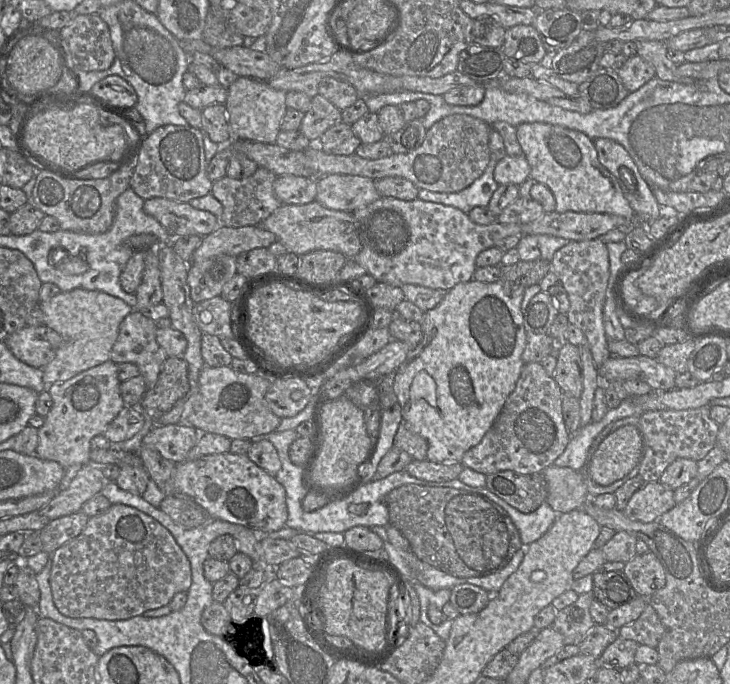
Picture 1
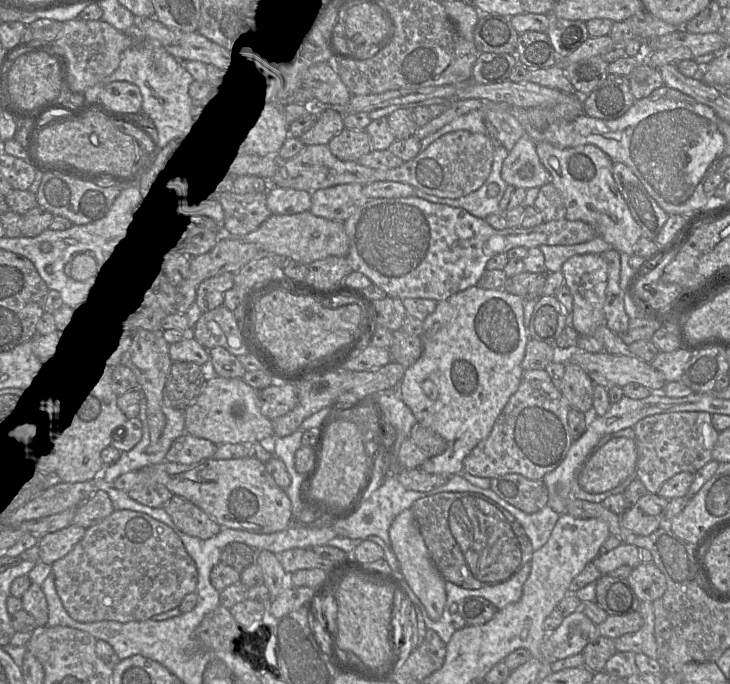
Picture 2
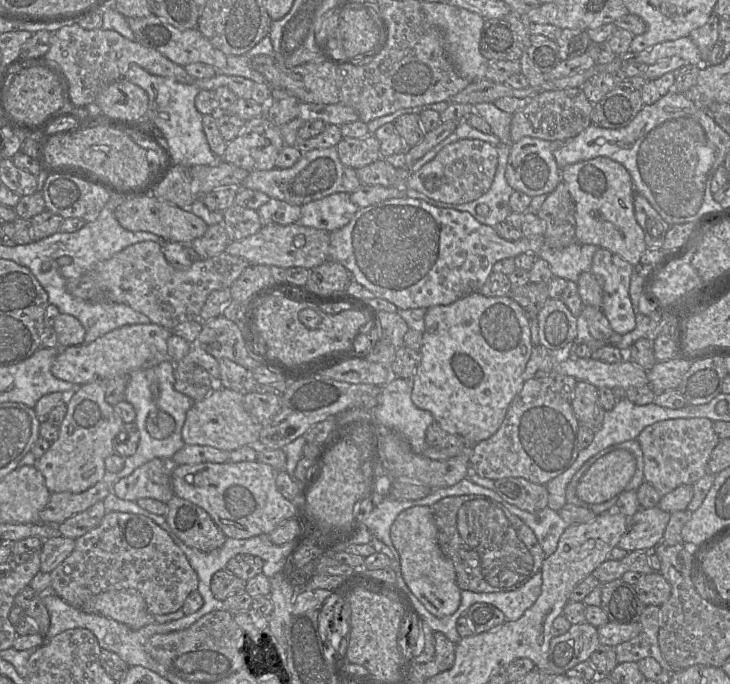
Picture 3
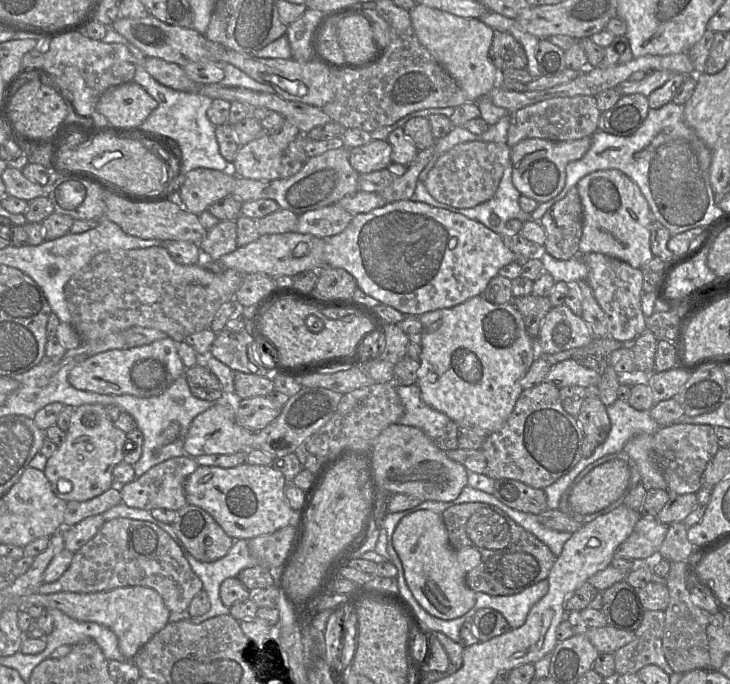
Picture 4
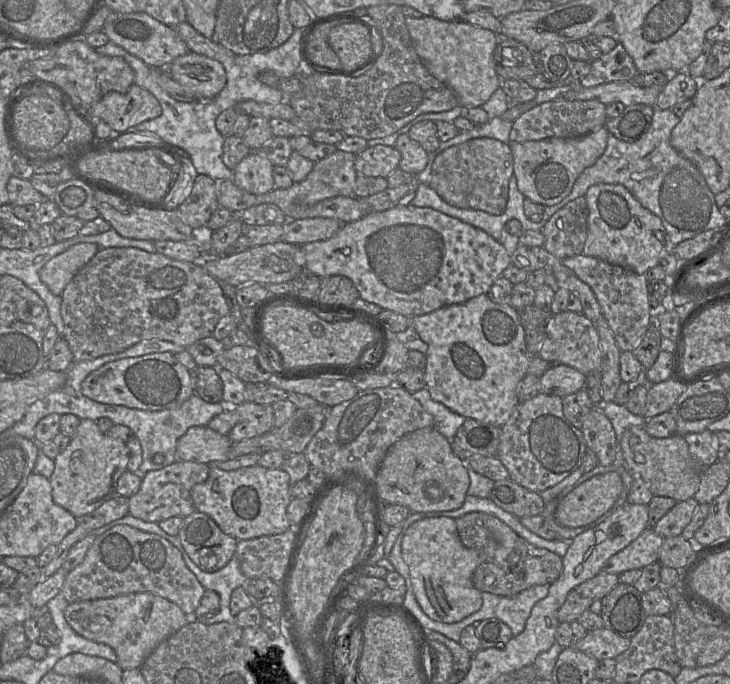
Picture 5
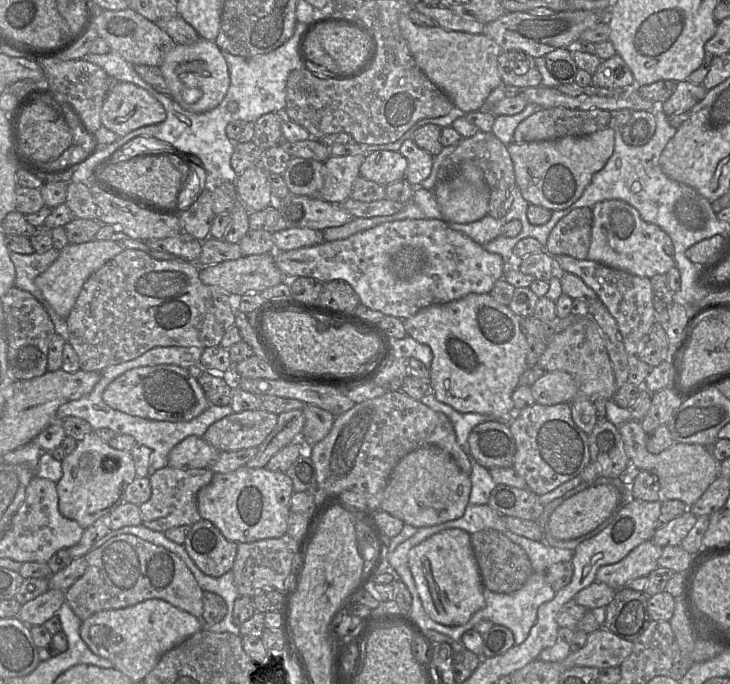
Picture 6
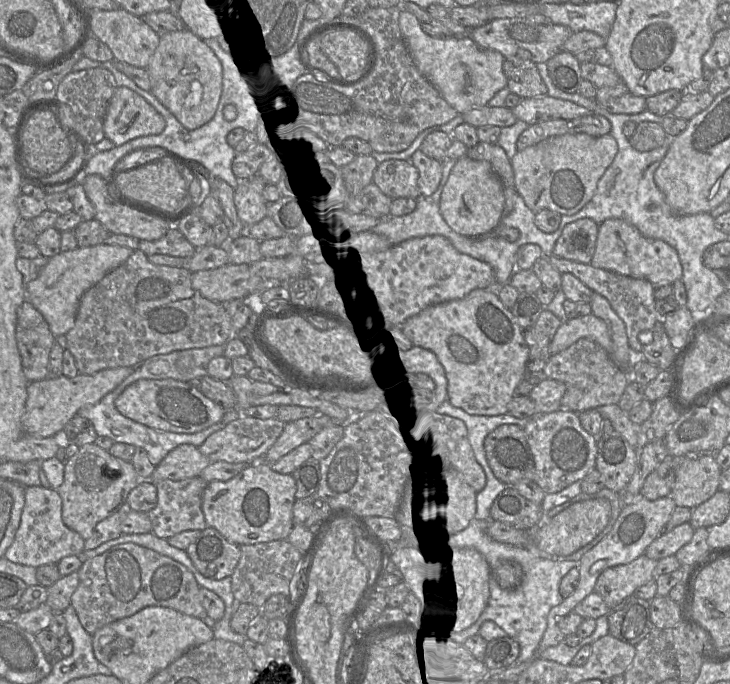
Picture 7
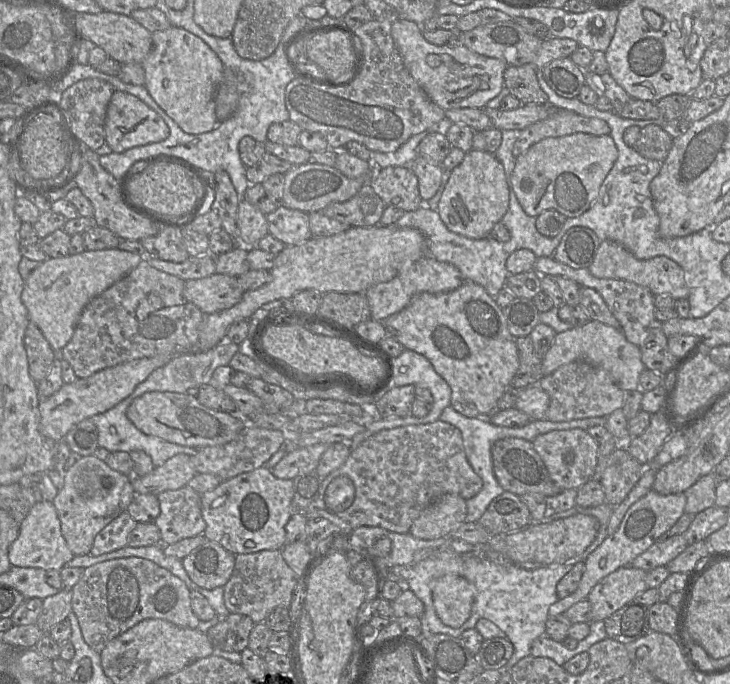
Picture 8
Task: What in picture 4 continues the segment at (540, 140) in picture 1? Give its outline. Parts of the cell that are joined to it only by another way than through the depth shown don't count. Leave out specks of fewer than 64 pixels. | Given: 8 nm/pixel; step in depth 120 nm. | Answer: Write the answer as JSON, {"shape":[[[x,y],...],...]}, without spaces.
{"shape":[[[617,169],[599,170],[587,174],[576,185],[583,206],[583,230],[579,255],[600,253],[641,269],[654,255],[651,252],[651,230],[655,217],[637,184]]]}

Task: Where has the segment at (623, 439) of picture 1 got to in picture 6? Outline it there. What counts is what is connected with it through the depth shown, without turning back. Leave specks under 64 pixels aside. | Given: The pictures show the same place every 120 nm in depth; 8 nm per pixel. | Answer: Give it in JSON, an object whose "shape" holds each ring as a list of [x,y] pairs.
{"shape":[[[614,486],[586,488],[554,510],[548,522],[549,532],[559,540],[581,537],[612,516],[619,505],[620,493]]]}

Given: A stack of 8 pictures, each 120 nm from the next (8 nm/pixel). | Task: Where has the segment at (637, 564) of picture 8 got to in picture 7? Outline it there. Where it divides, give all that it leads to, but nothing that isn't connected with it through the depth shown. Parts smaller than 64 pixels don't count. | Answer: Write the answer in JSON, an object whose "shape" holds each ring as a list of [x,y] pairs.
{"shape":[[[690,522],[680,524],[672,530],[660,534],[645,550],[644,554],[653,560],[675,555],[694,535]]]}

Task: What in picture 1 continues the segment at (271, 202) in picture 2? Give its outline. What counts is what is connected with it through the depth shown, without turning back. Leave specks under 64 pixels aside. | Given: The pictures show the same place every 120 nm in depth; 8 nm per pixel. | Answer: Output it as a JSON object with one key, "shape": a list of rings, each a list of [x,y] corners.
{"shape":[[[297,175],[277,176],[274,193],[282,204],[307,204],[316,200],[317,180]]]}

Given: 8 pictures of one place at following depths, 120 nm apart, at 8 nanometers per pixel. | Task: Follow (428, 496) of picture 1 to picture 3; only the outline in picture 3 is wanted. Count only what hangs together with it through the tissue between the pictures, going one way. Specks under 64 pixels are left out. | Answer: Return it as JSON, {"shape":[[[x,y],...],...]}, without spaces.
{"shape":[[[483,495],[449,496],[431,506],[438,543],[455,568],[461,590],[512,592],[541,572],[546,555],[533,531],[503,505]]]}

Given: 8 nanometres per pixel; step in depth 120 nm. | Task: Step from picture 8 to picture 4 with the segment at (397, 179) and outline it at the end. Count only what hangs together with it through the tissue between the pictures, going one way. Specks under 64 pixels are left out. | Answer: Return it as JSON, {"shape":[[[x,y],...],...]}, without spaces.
{"shape":[[[375,139],[351,148],[349,162],[359,174],[366,174],[387,168],[392,162],[391,154],[392,147],[387,140]]]}

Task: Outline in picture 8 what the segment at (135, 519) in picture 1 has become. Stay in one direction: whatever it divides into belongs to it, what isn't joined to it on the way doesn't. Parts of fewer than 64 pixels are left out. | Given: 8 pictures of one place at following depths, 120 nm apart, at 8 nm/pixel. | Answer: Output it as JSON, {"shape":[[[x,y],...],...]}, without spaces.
{"shape":[[[140,557],[110,559],[85,568],[72,588],[72,611],[78,618],[85,642],[99,654],[110,640],[145,619],[163,619],[190,629],[200,623],[192,611],[190,589],[186,584],[167,569]]]}

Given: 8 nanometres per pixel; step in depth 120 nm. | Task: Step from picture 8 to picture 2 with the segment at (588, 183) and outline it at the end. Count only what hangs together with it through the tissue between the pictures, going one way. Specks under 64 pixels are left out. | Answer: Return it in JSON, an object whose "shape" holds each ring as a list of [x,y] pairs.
{"shape":[[[524,134],[503,162],[502,179],[509,186],[530,189],[550,183],[551,175],[540,161],[536,142]]]}

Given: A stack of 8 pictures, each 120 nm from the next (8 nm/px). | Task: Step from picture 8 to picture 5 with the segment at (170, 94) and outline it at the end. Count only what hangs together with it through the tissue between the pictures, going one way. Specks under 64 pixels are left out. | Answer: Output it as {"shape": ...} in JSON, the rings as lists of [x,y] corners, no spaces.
{"shape":[[[192,51],[173,60],[167,72],[196,100],[212,100],[226,84],[221,62]]]}

